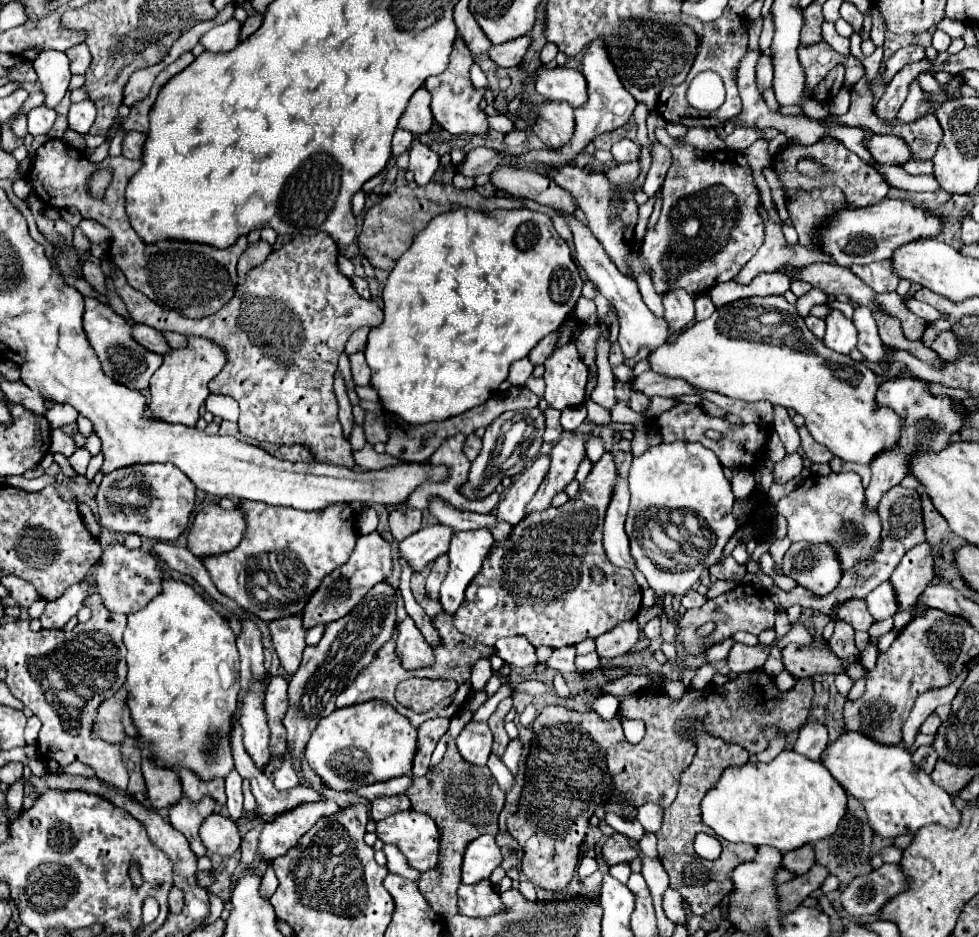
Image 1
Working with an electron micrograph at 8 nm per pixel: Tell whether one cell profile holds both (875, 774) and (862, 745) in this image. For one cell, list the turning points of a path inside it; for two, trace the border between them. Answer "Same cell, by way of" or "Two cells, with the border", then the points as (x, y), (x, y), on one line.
Same cell, by way of (876, 757)

